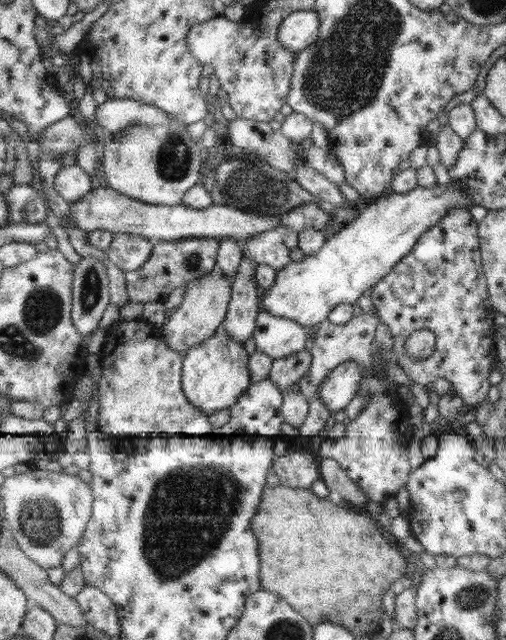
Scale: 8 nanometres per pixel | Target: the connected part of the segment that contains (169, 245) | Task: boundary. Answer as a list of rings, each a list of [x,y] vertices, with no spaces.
[[[187,237],[174,242],[155,242],[154,252],[148,262],[139,270],[125,272],[129,298],[138,303],[164,302],[174,289],[188,286],[190,282],[208,275],[217,269],[217,255],[221,242],[219,238]]]

